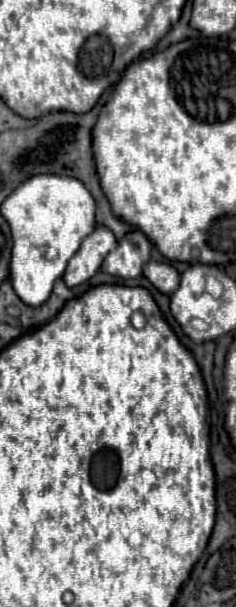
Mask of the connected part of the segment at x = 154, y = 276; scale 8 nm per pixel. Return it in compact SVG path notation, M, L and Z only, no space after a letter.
M150 260L150 262L144 266L144 276L150 280L150 284L152 284L158 292L162 292L162 294L166 294L166 296L170 296L170 294L178 288L178 272L176 272L176 268L170 266L170 264L162 264L162 262Z

